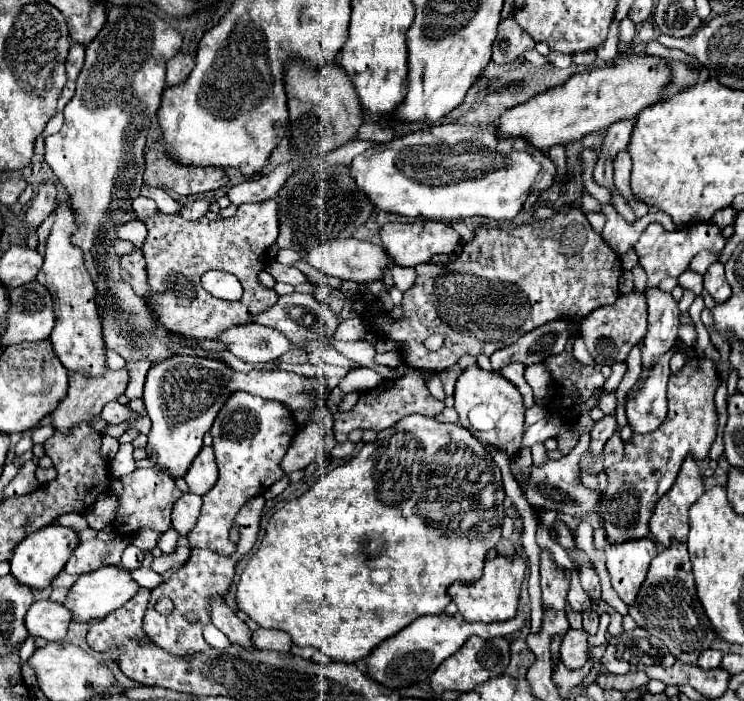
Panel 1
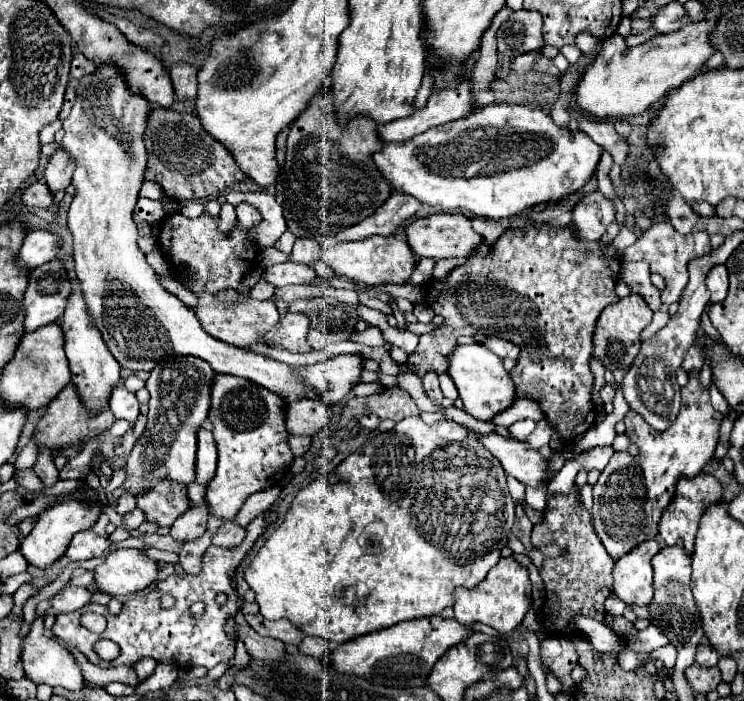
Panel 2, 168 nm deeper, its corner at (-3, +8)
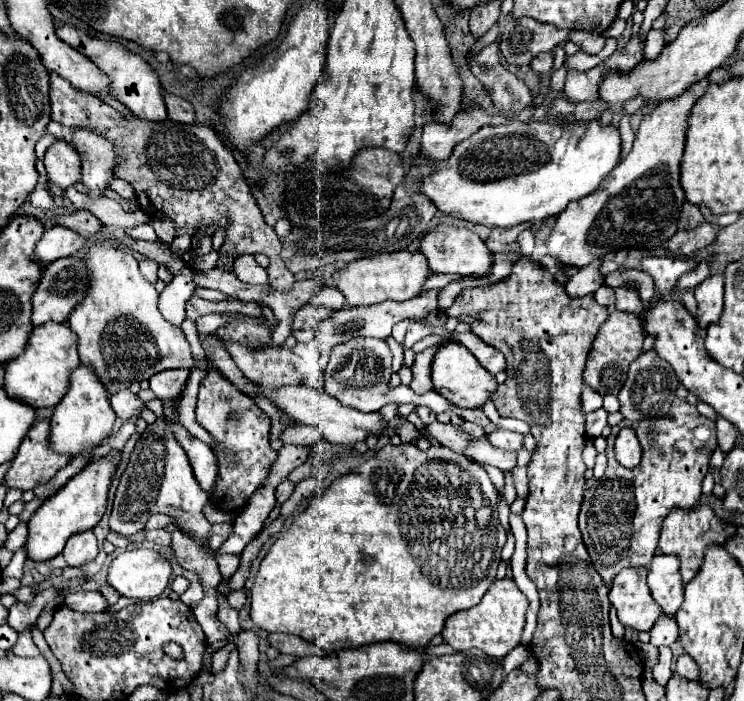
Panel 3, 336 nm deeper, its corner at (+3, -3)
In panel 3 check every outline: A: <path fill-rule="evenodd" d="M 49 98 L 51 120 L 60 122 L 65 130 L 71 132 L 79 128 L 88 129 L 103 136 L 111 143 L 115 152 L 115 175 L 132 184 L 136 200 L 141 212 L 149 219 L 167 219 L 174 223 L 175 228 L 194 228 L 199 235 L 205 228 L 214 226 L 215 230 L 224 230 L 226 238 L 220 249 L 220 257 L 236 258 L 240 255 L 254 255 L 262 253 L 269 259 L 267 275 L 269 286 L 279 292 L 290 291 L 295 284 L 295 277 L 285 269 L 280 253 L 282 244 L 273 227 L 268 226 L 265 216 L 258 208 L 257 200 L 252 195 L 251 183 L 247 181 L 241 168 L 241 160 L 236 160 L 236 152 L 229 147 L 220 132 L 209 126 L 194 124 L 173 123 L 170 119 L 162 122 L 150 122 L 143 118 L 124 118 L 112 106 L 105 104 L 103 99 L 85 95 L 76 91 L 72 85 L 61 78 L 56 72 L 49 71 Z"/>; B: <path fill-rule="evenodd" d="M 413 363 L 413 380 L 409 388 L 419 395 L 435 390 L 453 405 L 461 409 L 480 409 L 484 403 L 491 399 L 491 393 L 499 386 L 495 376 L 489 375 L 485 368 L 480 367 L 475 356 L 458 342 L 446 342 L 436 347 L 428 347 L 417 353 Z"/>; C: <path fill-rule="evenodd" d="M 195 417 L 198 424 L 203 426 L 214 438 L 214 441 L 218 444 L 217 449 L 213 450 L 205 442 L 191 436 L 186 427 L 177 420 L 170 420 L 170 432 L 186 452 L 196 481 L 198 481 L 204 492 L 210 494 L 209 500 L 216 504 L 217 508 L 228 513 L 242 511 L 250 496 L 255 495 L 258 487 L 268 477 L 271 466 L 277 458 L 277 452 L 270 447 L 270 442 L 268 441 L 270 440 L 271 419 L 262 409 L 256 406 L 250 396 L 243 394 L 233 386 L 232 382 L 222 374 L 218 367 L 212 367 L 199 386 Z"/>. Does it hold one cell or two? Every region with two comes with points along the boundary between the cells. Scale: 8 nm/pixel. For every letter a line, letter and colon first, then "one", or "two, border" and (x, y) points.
A: one
B: two, border (436, 347), (432, 353), (429, 373), (433, 389)
C: two, border (214, 450), (218, 470), (210, 494)

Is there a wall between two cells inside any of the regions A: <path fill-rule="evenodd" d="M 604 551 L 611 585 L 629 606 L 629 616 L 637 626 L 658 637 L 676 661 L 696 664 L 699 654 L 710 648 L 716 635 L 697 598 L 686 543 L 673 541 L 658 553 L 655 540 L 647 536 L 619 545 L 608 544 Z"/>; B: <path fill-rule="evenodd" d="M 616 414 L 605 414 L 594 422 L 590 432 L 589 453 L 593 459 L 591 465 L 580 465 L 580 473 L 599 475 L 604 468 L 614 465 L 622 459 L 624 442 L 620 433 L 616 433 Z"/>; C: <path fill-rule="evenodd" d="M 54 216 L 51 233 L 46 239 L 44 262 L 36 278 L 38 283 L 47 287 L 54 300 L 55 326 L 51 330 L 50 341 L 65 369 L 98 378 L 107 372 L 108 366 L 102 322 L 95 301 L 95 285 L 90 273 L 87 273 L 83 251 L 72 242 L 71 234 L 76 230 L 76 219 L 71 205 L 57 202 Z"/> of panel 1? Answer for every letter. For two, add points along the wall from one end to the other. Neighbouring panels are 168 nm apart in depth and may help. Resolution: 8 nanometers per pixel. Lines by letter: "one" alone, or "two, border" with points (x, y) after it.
A: two, border (658, 554), (650, 561), (634, 603), (629, 606)
B: two, border (615, 431), (607, 439), (603, 447), (604, 467)
C: one

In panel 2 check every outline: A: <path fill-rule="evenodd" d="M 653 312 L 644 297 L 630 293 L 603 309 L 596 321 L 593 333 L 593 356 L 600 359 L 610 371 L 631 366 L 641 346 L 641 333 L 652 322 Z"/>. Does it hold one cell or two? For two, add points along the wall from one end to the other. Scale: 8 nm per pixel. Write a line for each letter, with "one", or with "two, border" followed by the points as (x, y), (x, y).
A: one

